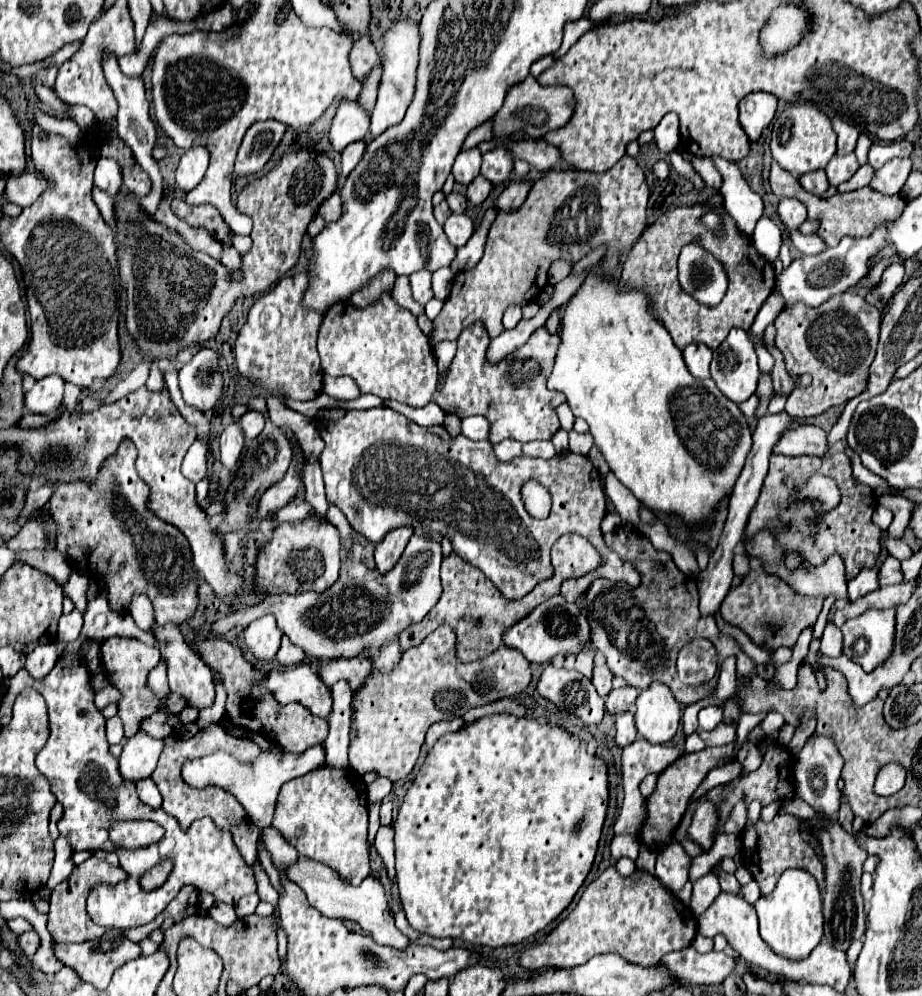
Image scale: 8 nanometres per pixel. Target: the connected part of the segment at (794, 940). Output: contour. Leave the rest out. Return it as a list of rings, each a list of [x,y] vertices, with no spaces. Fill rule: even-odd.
[[[786,869],[776,889],[756,901],[756,913],[760,919],[760,937],[770,949],[788,959],[804,959],[820,943],[822,937],[822,893],[812,875],[804,869]]]

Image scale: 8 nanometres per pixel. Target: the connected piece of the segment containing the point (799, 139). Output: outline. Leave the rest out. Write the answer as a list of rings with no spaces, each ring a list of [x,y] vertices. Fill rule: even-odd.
[[[790,105],[784,109],[782,115],[774,119],[770,135],[770,151],[774,161],[778,161],[782,169],[792,173],[794,177],[800,177],[804,173],[824,169],[828,165],[828,161],[836,153],[836,133],[824,111],[812,105]]]

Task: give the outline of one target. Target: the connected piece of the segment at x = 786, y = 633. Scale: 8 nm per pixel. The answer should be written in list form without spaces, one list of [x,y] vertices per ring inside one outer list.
[[[752,567],[750,573],[740,583],[740,587],[732,589],[726,595],[726,599],[724,599],[722,607],[720,607],[720,613],[722,613],[722,619],[726,623],[730,623],[734,627],[740,627],[750,637],[750,641],[754,645],[774,649],[778,645],[778,641],[780,641],[780,647],[790,647],[792,649],[796,645],[796,639],[800,637],[800,633],[804,629],[814,627],[814,623],[816,623],[816,619],[818,619],[818,615],[822,611],[822,603],[824,603],[824,597],[812,597],[812,599],[808,599],[806,595],[800,595],[792,587],[788,587],[780,577],[774,577],[774,575],[764,573],[762,567]]]

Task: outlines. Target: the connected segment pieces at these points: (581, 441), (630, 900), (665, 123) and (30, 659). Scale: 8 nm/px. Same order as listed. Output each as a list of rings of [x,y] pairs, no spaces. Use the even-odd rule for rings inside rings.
[[[570,431],[570,451],[572,453],[580,453],[580,455],[588,455],[588,451],[592,449],[592,435],[586,433],[576,433],[576,431]]]
[[[608,867],[586,887],[578,905],[546,937],[546,941],[522,953],[520,967],[530,971],[568,969],[586,963],[594,955],[610,951],[618,953],[628,963],[650,967],[656,965],[666,953],[688,947],[694,935],[696,917],[690,907],[664,889],[654,875],[634,871],[630,877],[622,877],[616,867]]]
[[[668,113],[660,125],[654,127],[654,141],[658,143],[660,151],[668,155],[670,151],[676,151],[680,143],[680,131],[678,131],[678,115]]]
[[[46,643],[46,645],[38,645],[28,657],[26,657],[26,671],[34,677],[34,679],[44,679],[48,675],[48,671],[52,671],[56,663],[56,645],[54,643]]]

